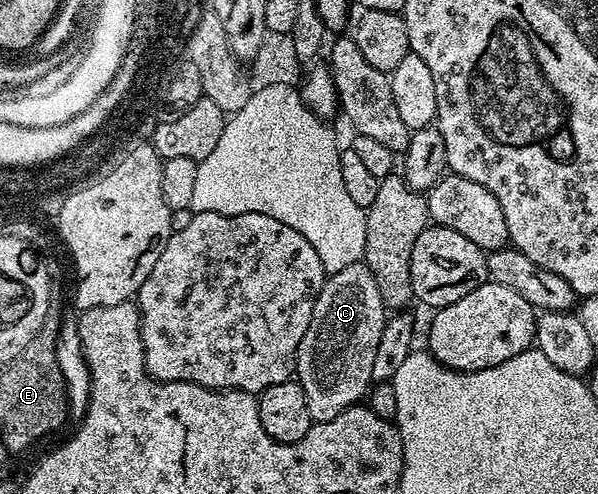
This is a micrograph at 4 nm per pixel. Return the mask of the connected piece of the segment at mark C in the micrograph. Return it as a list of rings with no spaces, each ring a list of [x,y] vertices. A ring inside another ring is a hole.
[[[354,263],[339,270],[336,275],[327,275],[321,293],[313,305],[313,317],[309,321],[309,329],[305,329],[305,337],[301,337],[301,345],[297,349],[294,374],[297,382],[305,389],[305,397],[309,401],[309,413],[316,423],[333,421],[345,409],[356,406],[359,399],[368,394],[373,380],[373,357],[377,353],[377,345],[381,345],[383,326],[387,324],[389,311],[384,307],[378,293],[377,282],[373,279],[367,265]]]

